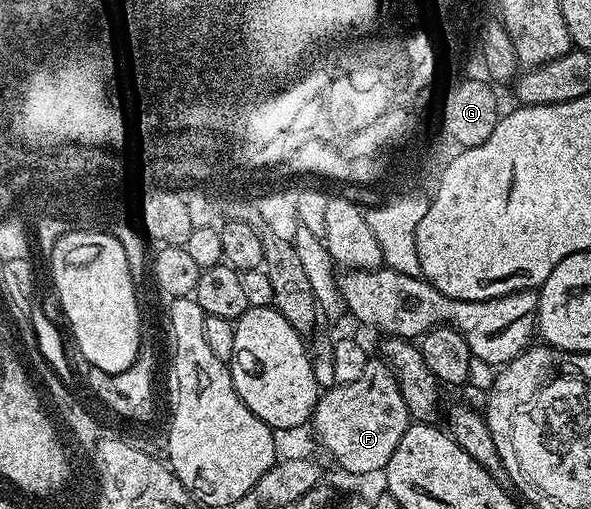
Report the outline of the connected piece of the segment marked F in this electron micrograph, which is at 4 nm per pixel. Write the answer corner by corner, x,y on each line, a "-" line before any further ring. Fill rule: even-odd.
371,359
366,365
364,374
356,378
356,382
334,384
319,395
318,404
314,407
312,432
317,443
326,447
326,452
346,472
354,476
366,476
369,472
381,473
386,467
388,458
392,458
392,450
400,446
400,438
404,438
404,430
412,423
408,406
404,406
404,394
400,392
398,378
389,363
381,359

